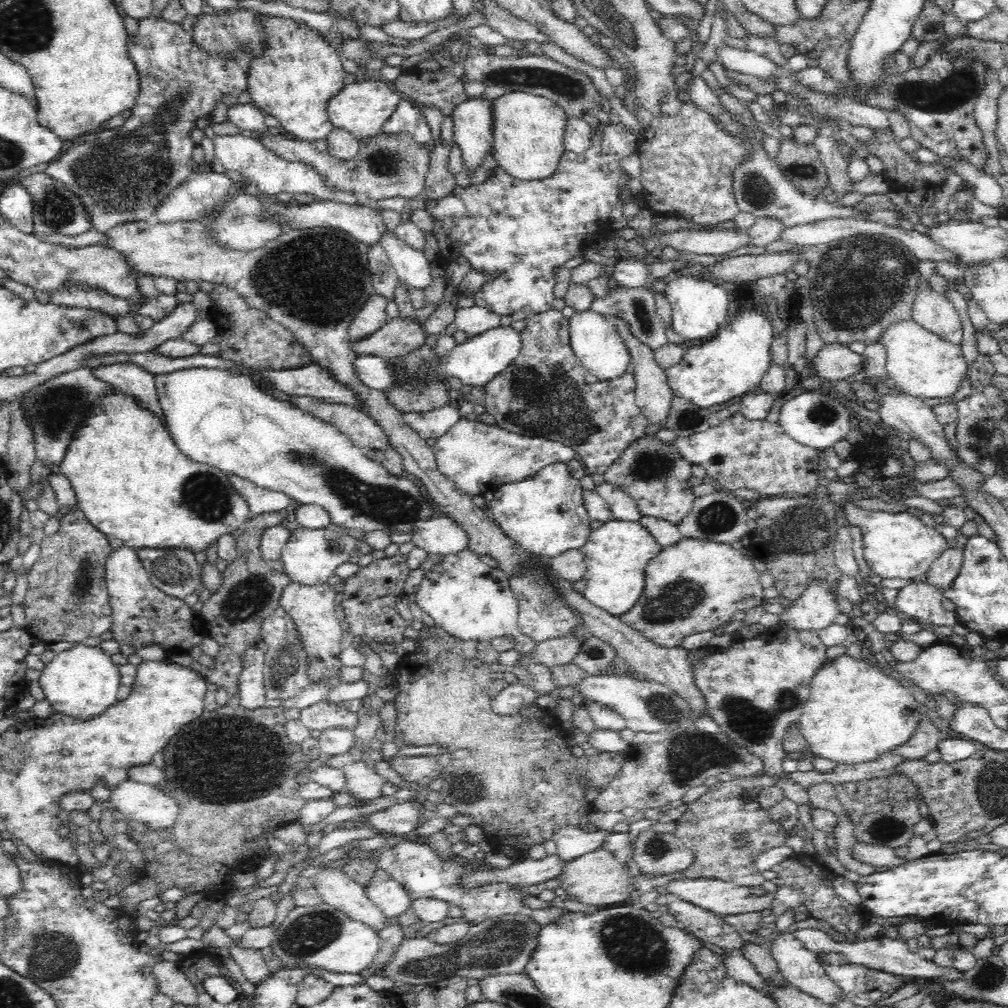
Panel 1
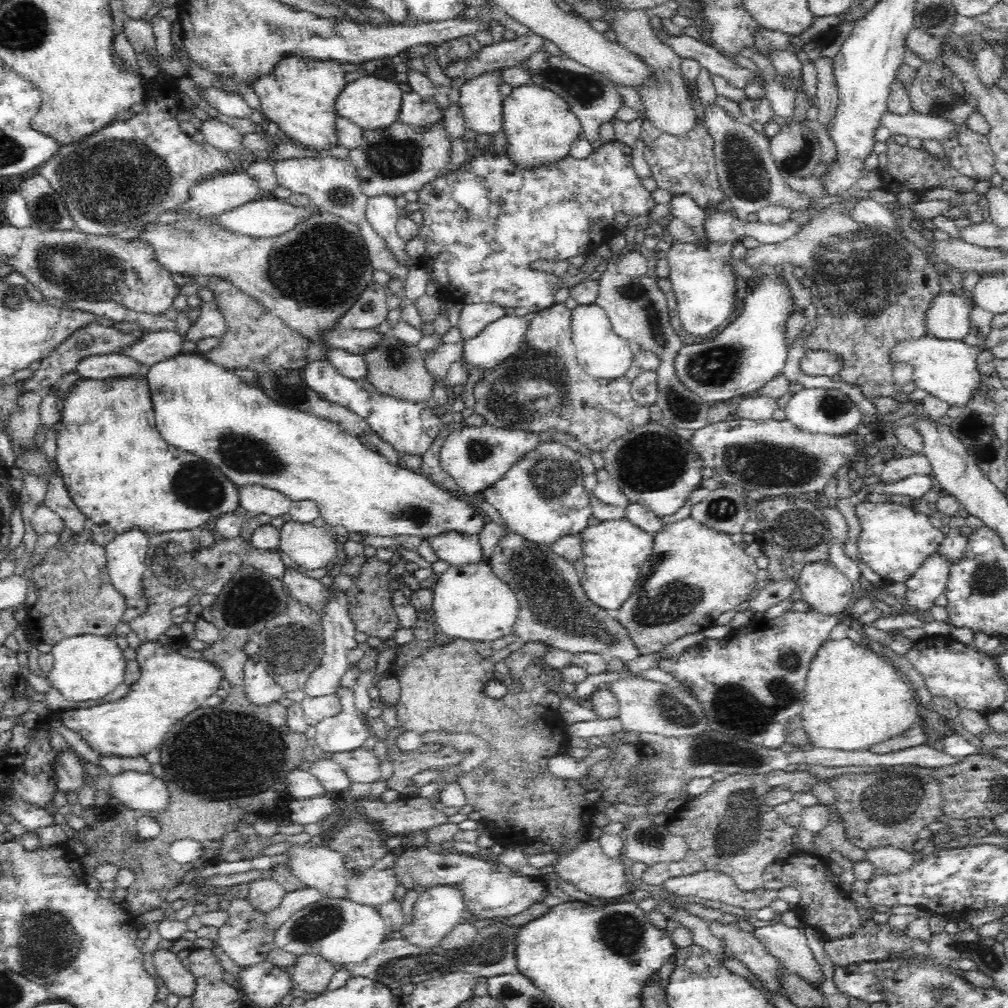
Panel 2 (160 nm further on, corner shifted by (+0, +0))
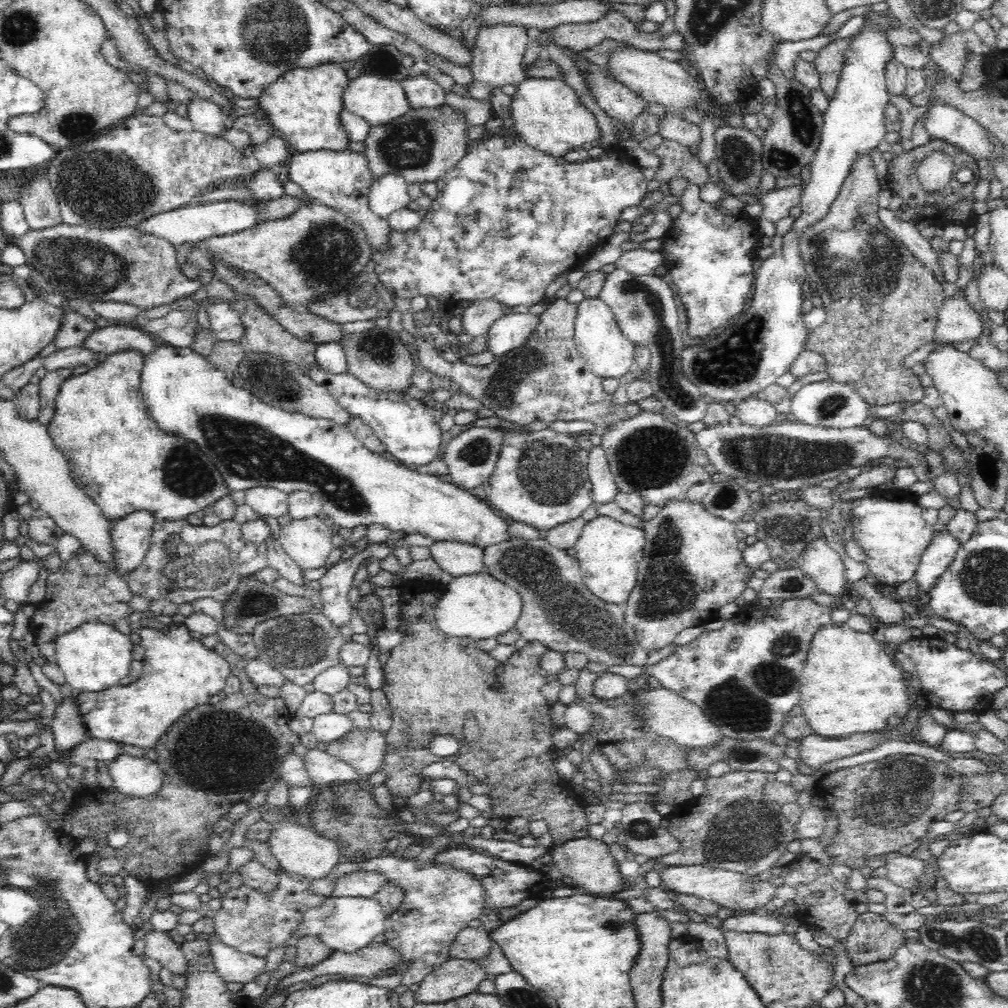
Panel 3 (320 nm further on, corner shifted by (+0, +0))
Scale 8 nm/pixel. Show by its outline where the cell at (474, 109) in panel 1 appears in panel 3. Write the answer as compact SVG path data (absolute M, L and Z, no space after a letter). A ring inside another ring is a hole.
M496 26L496 28L480 28L476 36L476 48L471 52L471 81L466 85L466 97L475 100L490 100L496 88L506 84L517 85L526 76L522 59L527 47L526 28L519 26Z

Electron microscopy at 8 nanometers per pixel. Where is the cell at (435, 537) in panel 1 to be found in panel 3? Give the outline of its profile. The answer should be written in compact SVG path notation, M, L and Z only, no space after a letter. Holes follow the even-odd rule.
M435 541L430 546L431 558L452 577L483 570L484 549L467 542Z

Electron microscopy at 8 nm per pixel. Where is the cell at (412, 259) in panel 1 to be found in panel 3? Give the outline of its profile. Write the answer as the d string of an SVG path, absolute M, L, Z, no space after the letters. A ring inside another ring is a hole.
M389 175L371 185L368 205L372 213L388 221L390 215L407 208L411 202L406 183L398 175Z

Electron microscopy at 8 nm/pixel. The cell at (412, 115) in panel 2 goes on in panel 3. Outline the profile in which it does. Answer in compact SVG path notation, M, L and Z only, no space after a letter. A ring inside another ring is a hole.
M420 74L412 78L402 80L409 108L440 108L445 104L446 92L444 89L430 79L428 75Z

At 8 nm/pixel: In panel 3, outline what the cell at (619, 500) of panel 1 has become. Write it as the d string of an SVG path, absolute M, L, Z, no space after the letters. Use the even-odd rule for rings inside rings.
M593 446L589 451L587 468L589 480L593 484L591 493L595 504L615 502L620 489L615 483L615 477L609 467L606 451L600 446Z

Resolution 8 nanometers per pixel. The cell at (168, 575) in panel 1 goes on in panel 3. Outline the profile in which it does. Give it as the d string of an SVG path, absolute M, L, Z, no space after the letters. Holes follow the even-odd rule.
M156 519L153 524L150 544L142 564L138 570L134 570L127 578L129 589L134 596L140 596L144 600L168 600L172 604L180 606L185 602L192 602L197 598L214 598L216 601L230 594L246 575L254 575L262 568L268 567L268 545L248 542L241 531L242 523L232 520L220 521L216 526L194 525L187 520L178 522L166 522Z

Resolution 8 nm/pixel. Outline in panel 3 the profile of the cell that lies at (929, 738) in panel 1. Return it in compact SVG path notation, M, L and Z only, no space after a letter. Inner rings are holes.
M882 732L857 733L848 739L824 739L813 733L806 737L798 746L800 761L816 770L830 761L862 754L884 744L887 740L892 740L890 734Z

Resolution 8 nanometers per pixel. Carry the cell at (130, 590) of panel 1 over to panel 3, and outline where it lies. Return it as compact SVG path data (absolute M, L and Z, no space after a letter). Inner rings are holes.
M132 512L109 530L111 564L115 572L132 574L148 552L155 518L149 512Z

